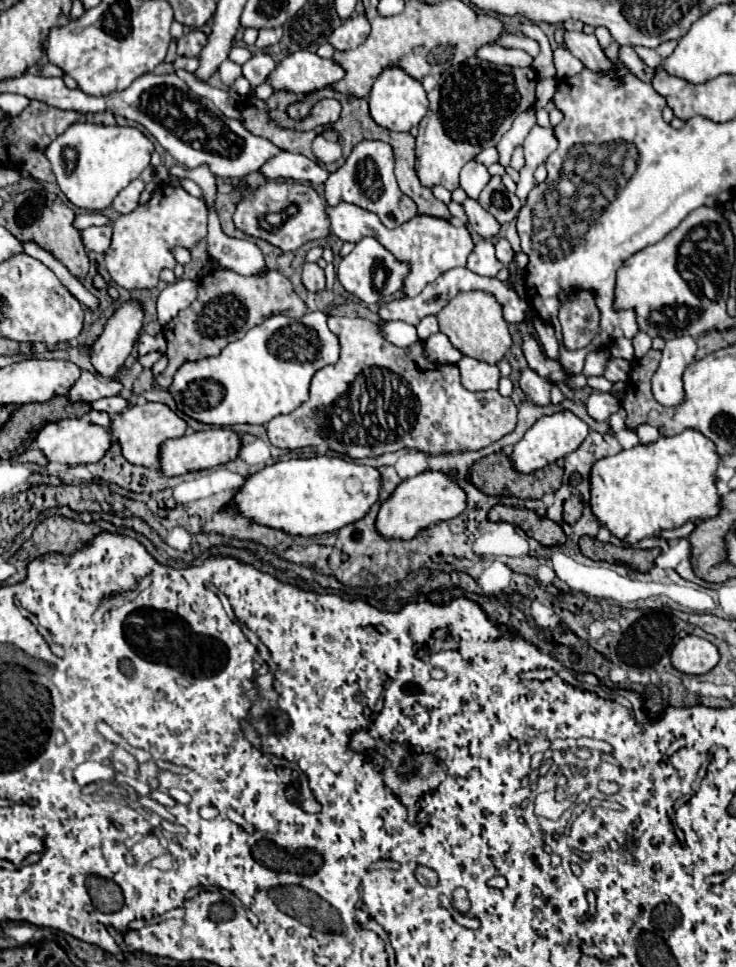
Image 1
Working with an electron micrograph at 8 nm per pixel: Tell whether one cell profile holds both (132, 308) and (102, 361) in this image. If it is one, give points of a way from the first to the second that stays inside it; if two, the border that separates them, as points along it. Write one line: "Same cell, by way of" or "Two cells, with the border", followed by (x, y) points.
Same cell, by way of (121, 337)

